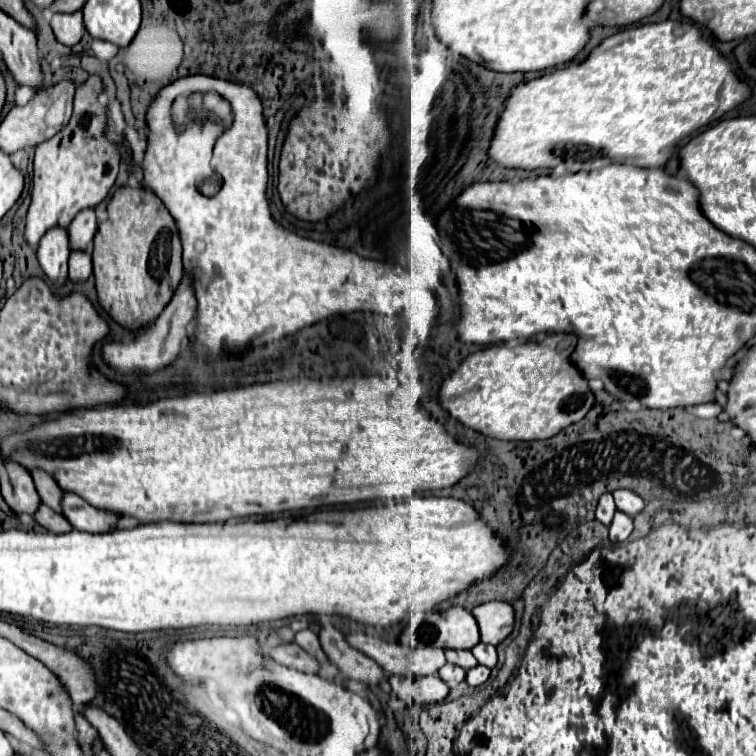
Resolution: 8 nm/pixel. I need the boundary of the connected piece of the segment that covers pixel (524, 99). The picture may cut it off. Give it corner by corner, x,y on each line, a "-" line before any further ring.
663,21
663,23
641,25
641,27
629,27
629,29
623,29
615,35
603,39
595,49
591,49
587,59
583,59
579,63
571,61
569,65
553,69
551,73
547,73
543,77
523,81
523,83
511,87
511,91
505,97
503,111
497,117
493,139
489,141
489,147
487,147
487,157
491,161
495,161
497,165
511,167
511,169
553,169
559,163
563,163
563,165
567,165
567,169
573,169
573,173
595,171
595,169
601,169
601,167
611,165
611,163
635,165
635,167
661,167
671,157
671,149
685,135
697,131
699,127
703,127
711,121
717,121
723,113
727,113
729,109
733,109
735,105
745,101
747,97
749,97
747,85
737,79
735,71
731,69
731,63
727,59
723,59
715,47
711,47
711,39
703,37
695,23
691,23
691,21

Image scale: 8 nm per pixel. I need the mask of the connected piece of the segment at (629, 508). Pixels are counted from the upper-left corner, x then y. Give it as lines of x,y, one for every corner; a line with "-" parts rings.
629,489
613,491
613,497
615,497
617,509
623,511
623,513
627,513
629,517
635,517
643,509
643,505
645,505
645,501
635,491
629,491

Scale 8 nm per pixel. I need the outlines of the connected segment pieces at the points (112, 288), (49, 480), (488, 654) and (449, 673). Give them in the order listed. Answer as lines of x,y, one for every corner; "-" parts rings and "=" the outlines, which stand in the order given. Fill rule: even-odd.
139,187
117,189
107,205
107,221
99,223
93,245
93,277
99,305
111,319
127,329
149,327
173,299
181,283
181,243
173,217
165,205
149,191
=
31,469
29,471
33,481
35,481
35,487
37,487
37,493
41,497
41,501
45,505
49,505
53,511
61,513
61,487
57,487
57,481
47,473
47,471
41,471
41,469
=
477,643
473,649
471,649
471,653
475,655
475,659
481,663
481,665
485,665
485,667
495,667
495,663
497,663
497,651
495,651
495,647
493,645
487,645
487,643
=
447,663
447,665
443,665
443,667
439,669
439,677
441,677
447,685
457,685
457,683
465,681
465,669

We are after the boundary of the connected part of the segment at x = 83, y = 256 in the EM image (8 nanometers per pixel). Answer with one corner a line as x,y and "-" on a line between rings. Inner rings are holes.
71,253
69,257
69,279
73,285
79,285
91,277
91,253

